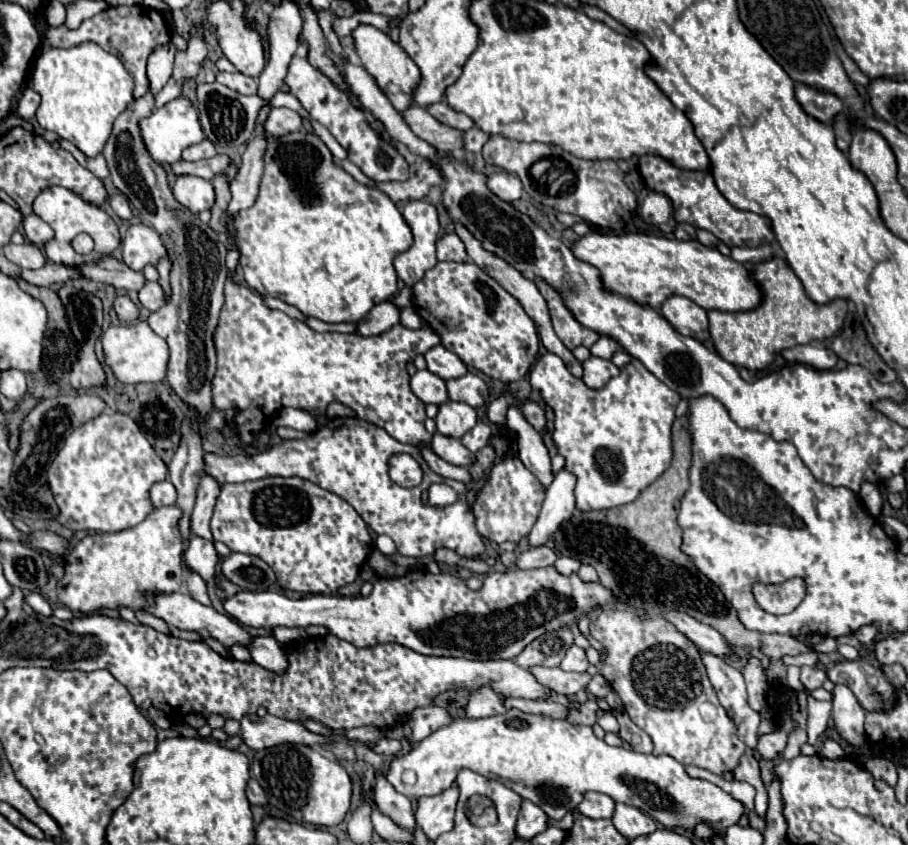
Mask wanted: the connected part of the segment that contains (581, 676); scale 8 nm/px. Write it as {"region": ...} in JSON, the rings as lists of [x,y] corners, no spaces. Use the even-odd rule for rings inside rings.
{"region":[[[530,667],[530,673],[536,677],[540,685],[544,685],[550,691],[562,693],[562,695],[574,695],[582,691],[590,681],[588,673],[566,673],[560,667],[554,667],[554,669]]]}

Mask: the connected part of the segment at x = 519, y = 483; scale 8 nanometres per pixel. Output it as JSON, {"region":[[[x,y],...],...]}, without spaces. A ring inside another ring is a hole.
{"region":[[[506,455],[492,465],[486,485],[476,495],[476,501],[472,505],[476,517],[476,529],[488,541],[518,543],[522,537],[530,533],[532,525],[536,523],[542,501],[544,501],[544,487],[524,467],[518,455]]]}

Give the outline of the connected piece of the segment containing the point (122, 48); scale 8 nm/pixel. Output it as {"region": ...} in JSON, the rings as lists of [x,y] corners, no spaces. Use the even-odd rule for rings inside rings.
{"region":[[[132,5],[132,7],[110,7],[90,19],[84,19],[78,29],[68,29],[64,23],[58,27],[46,29],[46,43],[52,47],[72,47],[84,41],[92,41],[100,45],[104,51],[114,53],[122,59],[126,71],[132,75],[136,87],[134,87],[134,99],[140,99],[150,93],[150,81],[146,75],[146,59],[150,53],[162,45],[170,43],[170,27],[164,15],[156,9],[148,9],[144,5]]]}

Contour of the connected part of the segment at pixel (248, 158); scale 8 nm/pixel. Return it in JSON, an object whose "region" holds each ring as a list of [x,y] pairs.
{"region":[[[264,133],[248,143],[248,149],[242,155],[242,165],[230,181],[232,201],[228,205],[228,217],[234,217],[236,211],[250,207],[256,201],[258,183],[262,177],[262,155],[264,155]]]}

